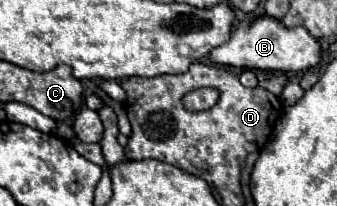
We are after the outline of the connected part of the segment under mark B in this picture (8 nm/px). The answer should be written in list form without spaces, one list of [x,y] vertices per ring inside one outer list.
[[[257,17],[249,27],[245,27],[245,21],[239,21],[231,29],[231,37],[221,47],[215,47],[209,53],[211,63],[217,65],[229,65],[239,69],[261,69],[261,71],[307,71],[309,67],[315,67],[319,63],[321,47],[317,39],[313,39],[307,29],[303,27],[285,27],[275,17]]]

